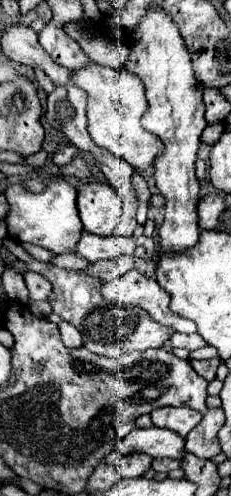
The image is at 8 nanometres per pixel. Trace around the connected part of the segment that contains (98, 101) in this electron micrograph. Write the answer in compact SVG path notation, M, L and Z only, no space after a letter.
M90 62L84 68L72 70L72 82L78 88L82 88L88 96L86 116L92 140L98 146L110 150L112 154L124 158L138 170L150 168L156 154L162 150L162 142L140 126L140 118L148 108L144 98L144 84L140 84L140 78L132 76L126 70L114 70L110 66L100 66Z

